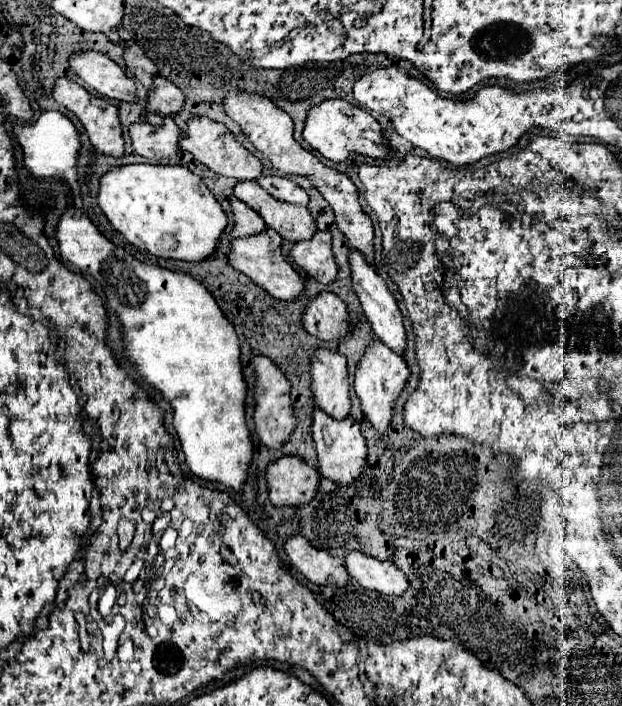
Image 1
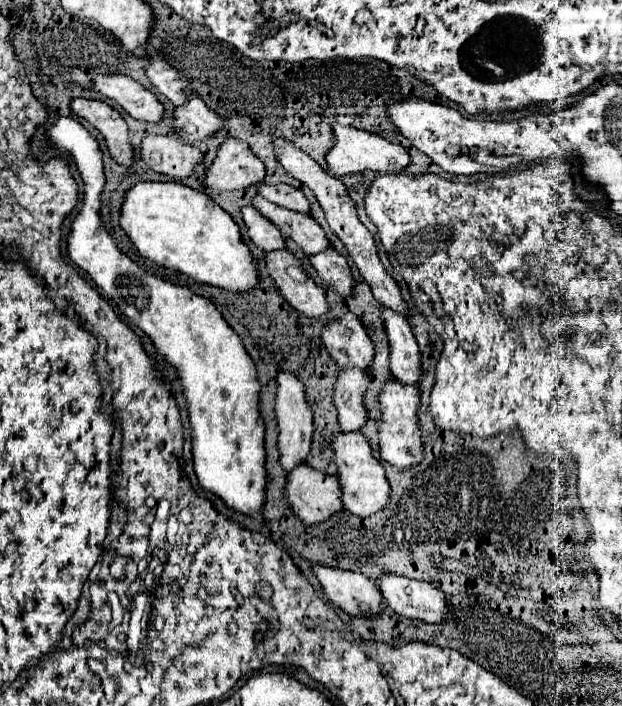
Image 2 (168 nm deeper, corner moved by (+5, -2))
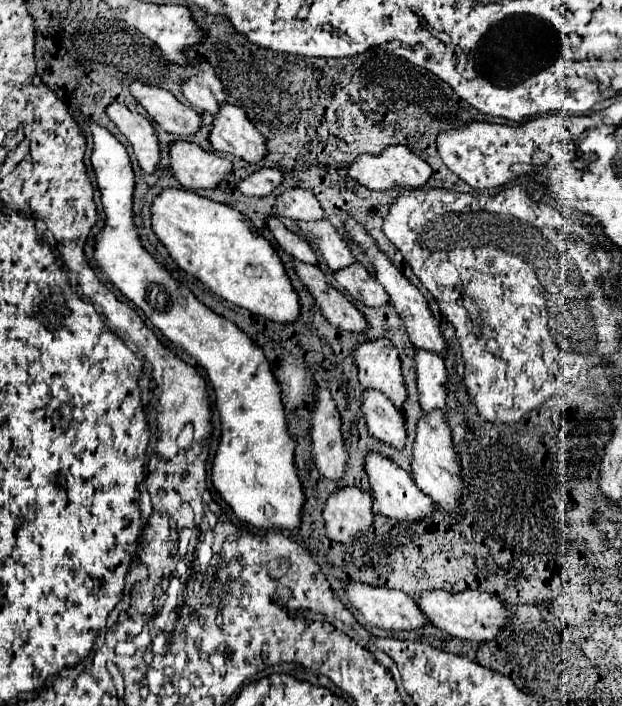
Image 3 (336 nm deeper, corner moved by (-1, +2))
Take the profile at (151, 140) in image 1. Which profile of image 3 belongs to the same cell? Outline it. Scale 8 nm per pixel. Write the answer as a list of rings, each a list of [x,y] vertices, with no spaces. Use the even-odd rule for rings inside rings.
[[[176,141],[170,145],[170,161],[174,177],[190,191],[216,189],[232,171],[228,159],[188,141]]]

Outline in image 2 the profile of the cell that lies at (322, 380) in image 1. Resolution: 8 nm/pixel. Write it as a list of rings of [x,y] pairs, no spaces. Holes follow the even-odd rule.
[[[340,369],[334,383],[334,407],[342,431],[356,431],[366,421],[362,395],[366,391],[366,375],[362,369]]]

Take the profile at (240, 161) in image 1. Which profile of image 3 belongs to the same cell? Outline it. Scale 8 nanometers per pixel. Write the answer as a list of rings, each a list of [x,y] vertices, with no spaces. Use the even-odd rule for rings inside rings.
[[[260,169],[252,173],[248,179],[236,183],[238,191],[242,191],[248,197],[266,197],[270,195],[280,183],[284,181],[284,175],[276,169]]]

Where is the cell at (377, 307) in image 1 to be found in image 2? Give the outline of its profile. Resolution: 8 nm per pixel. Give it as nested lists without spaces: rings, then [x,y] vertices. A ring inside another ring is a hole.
[[[382,307],[382,321],[386,325],[386,337],[390,345],[390,371],[402,383],[416,385],[422,377],[420,351],[406,317],[390,311],[390,307]]]

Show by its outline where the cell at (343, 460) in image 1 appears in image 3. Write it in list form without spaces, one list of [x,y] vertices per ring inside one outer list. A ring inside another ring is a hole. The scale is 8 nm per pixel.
[[[370,453],[366,457],[366,473],[368,473],[370,485],[372,485],[374,513],[386,515],[390,519],[392,517],[432,517],[436,513],[434,501],[416,487],[416,483],[412,481],[412,475],[408,471],[400,469],[388,457],[382,457],[378,453]]]

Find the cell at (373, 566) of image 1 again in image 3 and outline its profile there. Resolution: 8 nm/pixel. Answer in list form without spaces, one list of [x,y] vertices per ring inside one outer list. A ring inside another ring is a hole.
[[[428,591],[422,593],[422,597],[418,597],[418,607],[438,629],[462,641],[474,641],[474,643],[492,641],[498,635],[498,631],[502,631],[504,625],[508,625],[510,619],[514,617],[512,611],[496,595],[488,595],[482,591],[464,591],[464,593]]]

